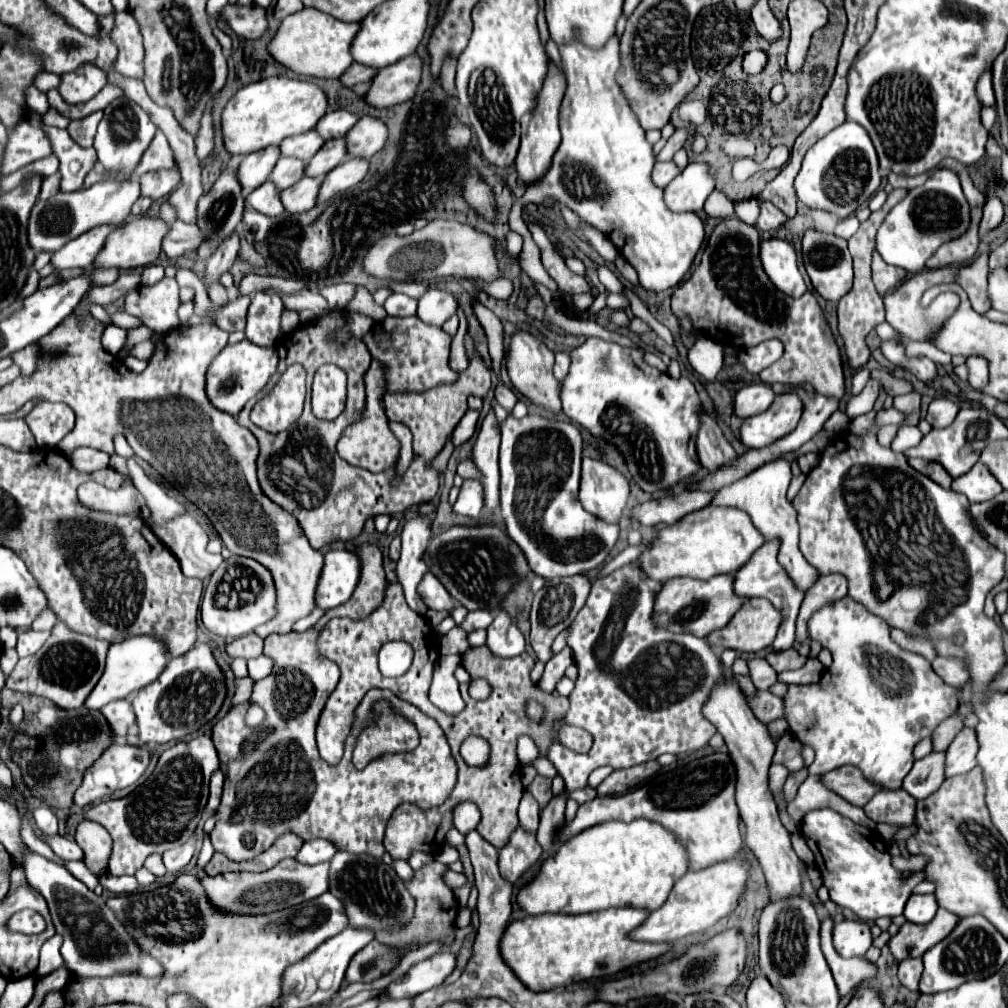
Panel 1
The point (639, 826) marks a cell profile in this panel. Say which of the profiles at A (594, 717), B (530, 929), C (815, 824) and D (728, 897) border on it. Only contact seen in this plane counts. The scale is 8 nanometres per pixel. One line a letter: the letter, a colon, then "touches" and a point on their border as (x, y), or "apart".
A: apart
B: touches (586, 913)
C: apart
D: touches (670, 892)

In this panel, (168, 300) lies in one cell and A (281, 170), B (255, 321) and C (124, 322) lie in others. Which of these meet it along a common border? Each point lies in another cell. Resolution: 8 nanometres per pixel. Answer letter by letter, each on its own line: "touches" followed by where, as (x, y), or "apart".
A: apart
B: apart
C: touches (133, 315)

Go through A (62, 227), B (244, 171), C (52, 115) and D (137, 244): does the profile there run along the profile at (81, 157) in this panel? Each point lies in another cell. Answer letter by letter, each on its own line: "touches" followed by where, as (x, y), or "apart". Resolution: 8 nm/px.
A: touches (71, 191)
B: apart
C: touches (55, 127)
D: apart

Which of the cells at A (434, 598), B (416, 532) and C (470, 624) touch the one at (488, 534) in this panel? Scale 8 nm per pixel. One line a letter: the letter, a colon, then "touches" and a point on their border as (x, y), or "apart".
A: touches (443, 586)
B: touches (423, 554)
C: touches (482, 609)

